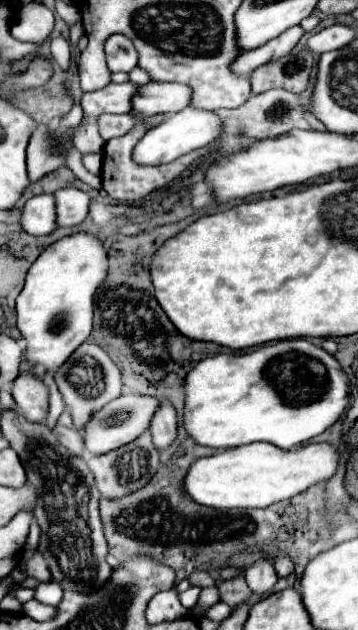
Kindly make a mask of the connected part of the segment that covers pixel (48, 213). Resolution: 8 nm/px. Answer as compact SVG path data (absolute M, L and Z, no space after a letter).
M52 194L30 198L22 210L20 224L32 236L48 236L50 232L54 232L58 228L56 198Z

